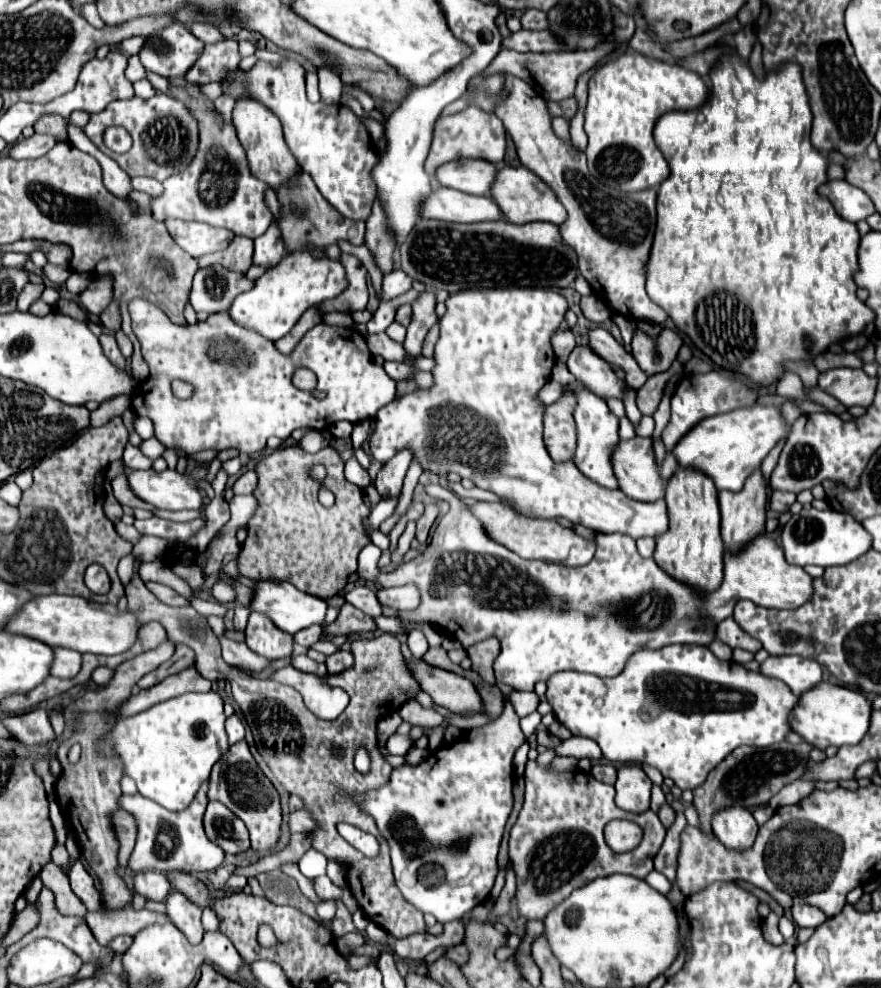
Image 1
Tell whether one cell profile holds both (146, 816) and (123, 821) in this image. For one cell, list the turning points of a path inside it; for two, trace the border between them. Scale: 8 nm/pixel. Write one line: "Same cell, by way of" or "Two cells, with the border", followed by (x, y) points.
Two cells, with the border (121, 809), (130, 811), (135, 816), (138, 825), (138, 833), (136, 836), (135, 848), (133, 849), (131, 856), (128, 858), (128, 866)

